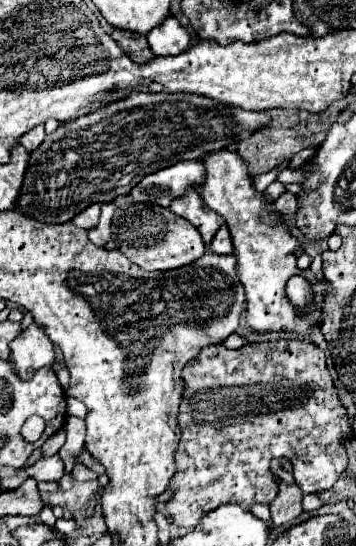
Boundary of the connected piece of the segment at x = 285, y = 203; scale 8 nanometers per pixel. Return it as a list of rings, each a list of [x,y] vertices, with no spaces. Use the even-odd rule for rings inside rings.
[[[283,192],[275,202],[273,202],[273,210],[281,212],[283,216],[293,216],[297,212],[297,204],[295,202],[295,196],[289,194],[289,192]]]

